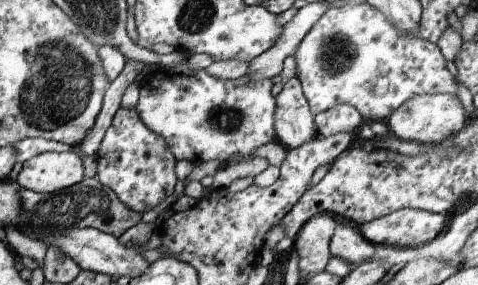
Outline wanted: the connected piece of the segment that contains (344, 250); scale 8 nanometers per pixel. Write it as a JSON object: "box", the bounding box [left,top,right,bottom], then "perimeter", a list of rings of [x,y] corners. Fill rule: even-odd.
{"box":[330,224,372,269],"perimeter":[[[338,224],[330,249],[332,255],[345,259],[353,265],[354,269],[358,269],[360,265],[368,261],[368,245],[372,244],[361,232],[356,233],[348,224]]]}

